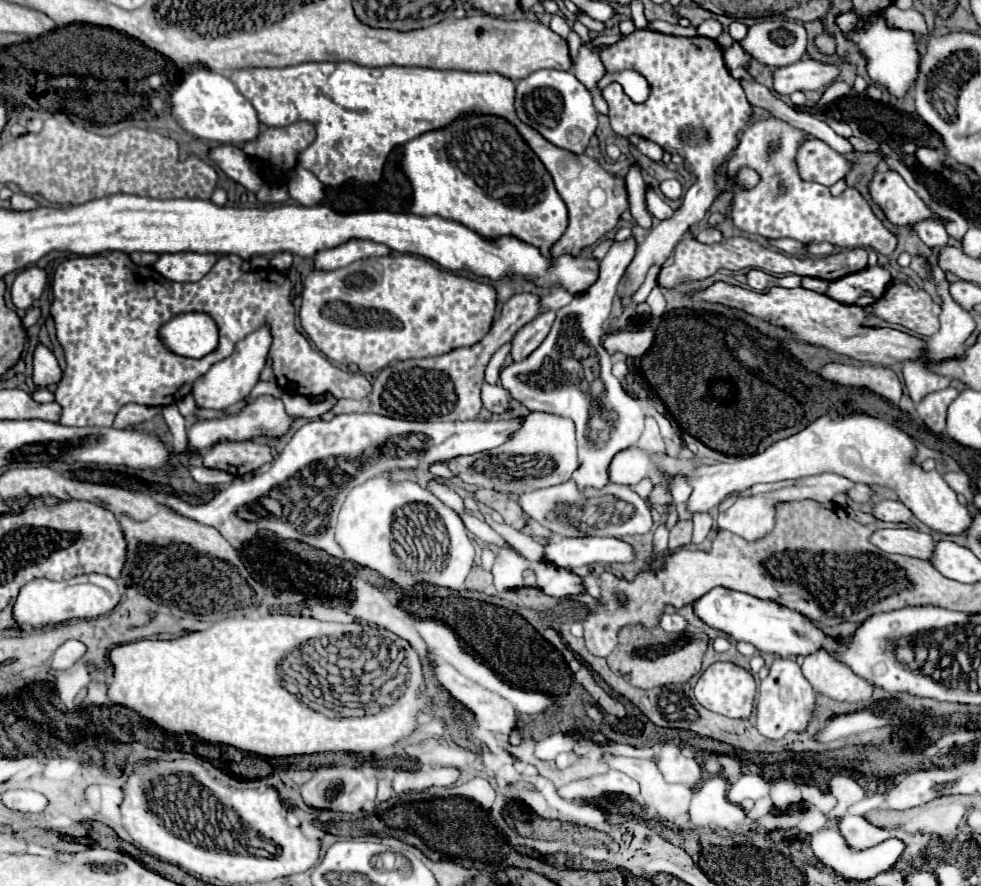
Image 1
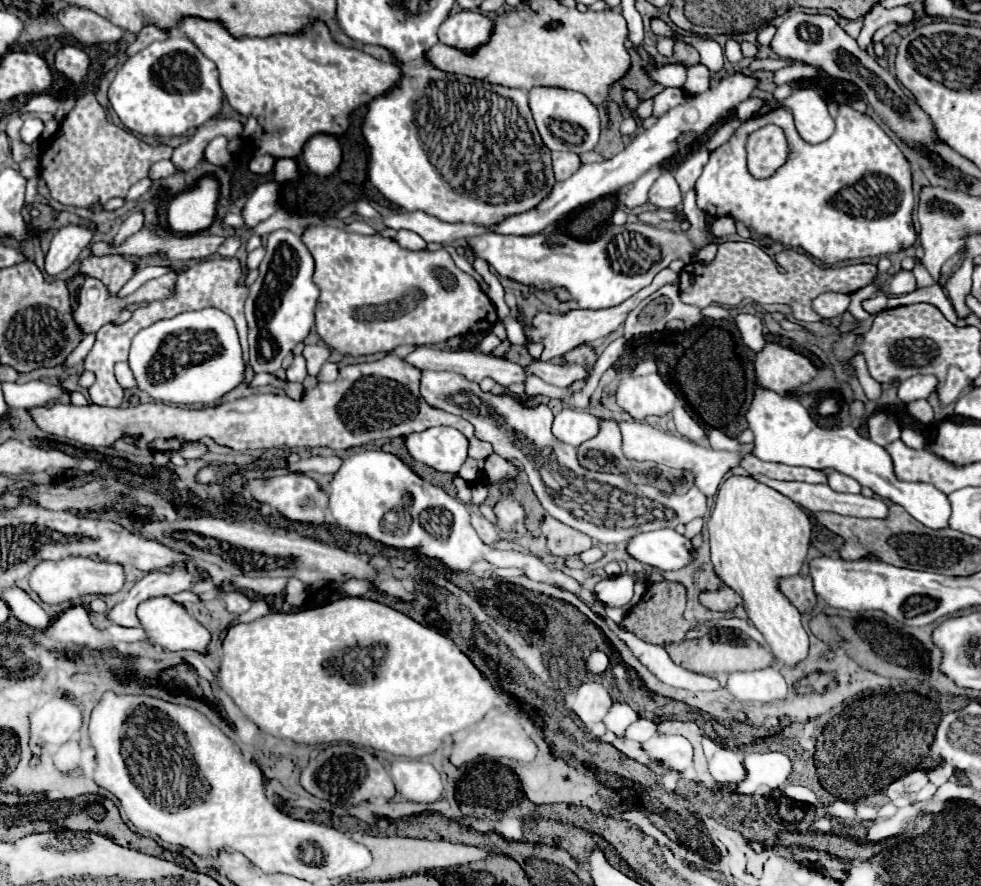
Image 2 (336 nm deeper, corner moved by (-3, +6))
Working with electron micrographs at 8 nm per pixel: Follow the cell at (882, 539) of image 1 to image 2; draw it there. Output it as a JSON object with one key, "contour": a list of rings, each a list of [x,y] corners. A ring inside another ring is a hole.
{"contour":[[[763,476],[759,480],[779,490],[781,494],[789,496],[793,502],[797,502],[801,508],[809,512],[837,512],[843,516],[857,516],[857,518],[885,518],[889,512],[887,502],[883,502],[881,498],[835,492],[831,490],[829,484],[809,484],[795,480],[785,482]]]}

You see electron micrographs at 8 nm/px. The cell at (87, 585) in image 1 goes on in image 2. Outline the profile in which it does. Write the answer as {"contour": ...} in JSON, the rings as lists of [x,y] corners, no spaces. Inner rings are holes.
{"contour":[[[67,556],[63,560],[39,562],[29,576],[29,586],[47,604],[61,604],[85,594],[115,594],[123,588],[125,574],[123,566],[115,562],[101,562],[83,556]]]}

